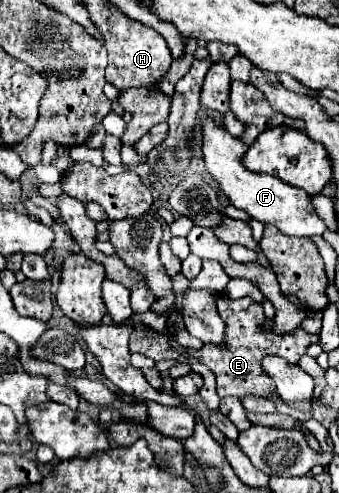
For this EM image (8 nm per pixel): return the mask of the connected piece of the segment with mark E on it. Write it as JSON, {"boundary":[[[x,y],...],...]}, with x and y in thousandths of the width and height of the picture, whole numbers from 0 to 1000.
{"boundary":[[[652,598],[646,602],[646,635],[652,635],[658,651],[670,655],[670,671],[664,671],[670,704],[646,708],[634,700],[605,700],[593,712],[558,712],[563,724],[575,724],[587,736],[611,740],[634,757],[646,805],[670,805],[670,801],[693,801],[693,805],[776,801],[776,805],[788,805],[788,801],[811,797],[811,777],[770,748],[770,728],[782,720],[823,720],[870,740],[900,720],[900,708],[917,696],[941,692],[941,680],[906,675],[888,663],[835,684],[811,680],[805,671],[767,673],[764,659],[776,655],[776,623],[735,602],[681,611]]]}

